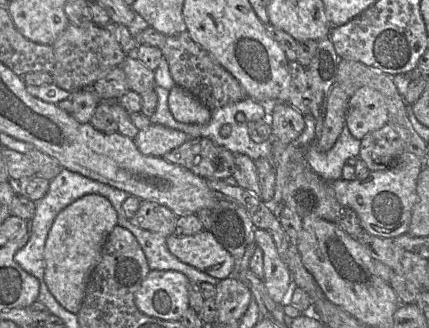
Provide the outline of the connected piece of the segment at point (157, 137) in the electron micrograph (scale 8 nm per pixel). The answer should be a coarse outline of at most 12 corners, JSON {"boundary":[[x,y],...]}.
{"boundary":[[160,124],[139,130],[142,154],[163,157],[192,138]]}

